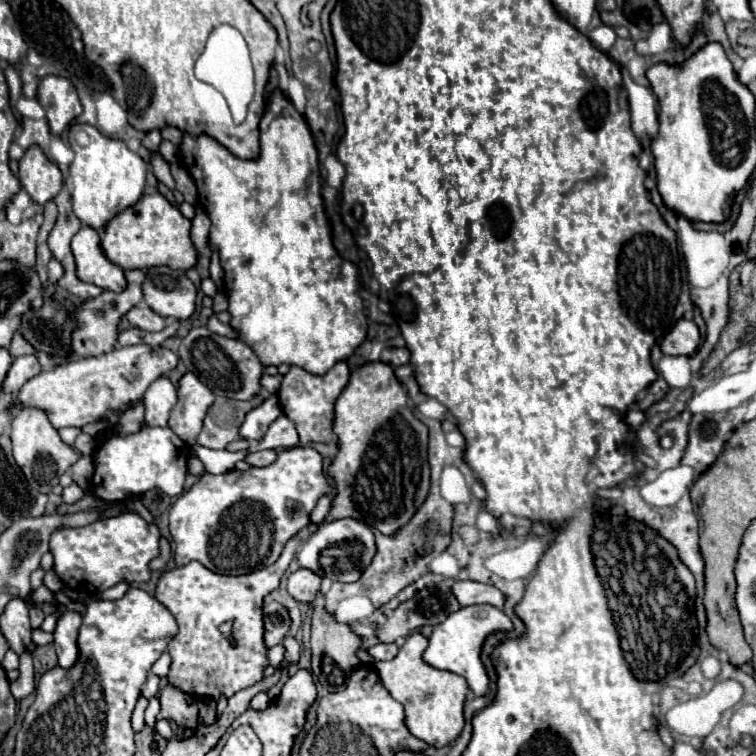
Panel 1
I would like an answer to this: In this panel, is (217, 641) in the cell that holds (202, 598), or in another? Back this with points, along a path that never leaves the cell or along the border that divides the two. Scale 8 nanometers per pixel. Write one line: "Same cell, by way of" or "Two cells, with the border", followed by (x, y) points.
Same cell, by way of (215, 605), (207, 622)

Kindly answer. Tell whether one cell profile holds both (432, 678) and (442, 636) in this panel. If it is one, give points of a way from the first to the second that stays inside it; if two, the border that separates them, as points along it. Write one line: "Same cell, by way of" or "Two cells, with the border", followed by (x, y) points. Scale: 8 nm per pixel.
Two cells, with the border (428, 638), (428, 646), (423, 654), (423, 660), (433, 668), (448, 670), (463, 676), (469, 683), (471, 696)

